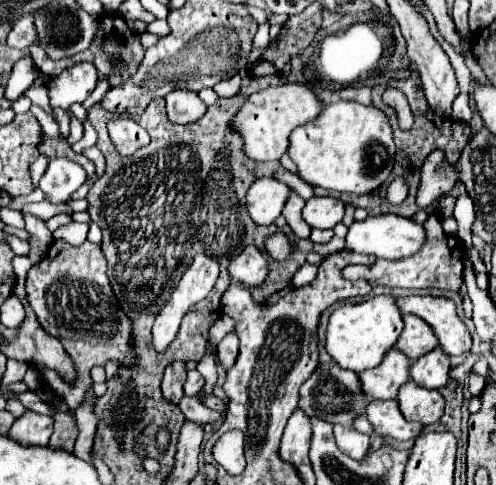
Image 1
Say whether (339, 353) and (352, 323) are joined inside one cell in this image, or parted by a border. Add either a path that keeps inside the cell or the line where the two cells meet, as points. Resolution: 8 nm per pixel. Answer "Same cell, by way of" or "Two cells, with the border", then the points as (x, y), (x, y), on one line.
Same cell, by way of (352, 339)

